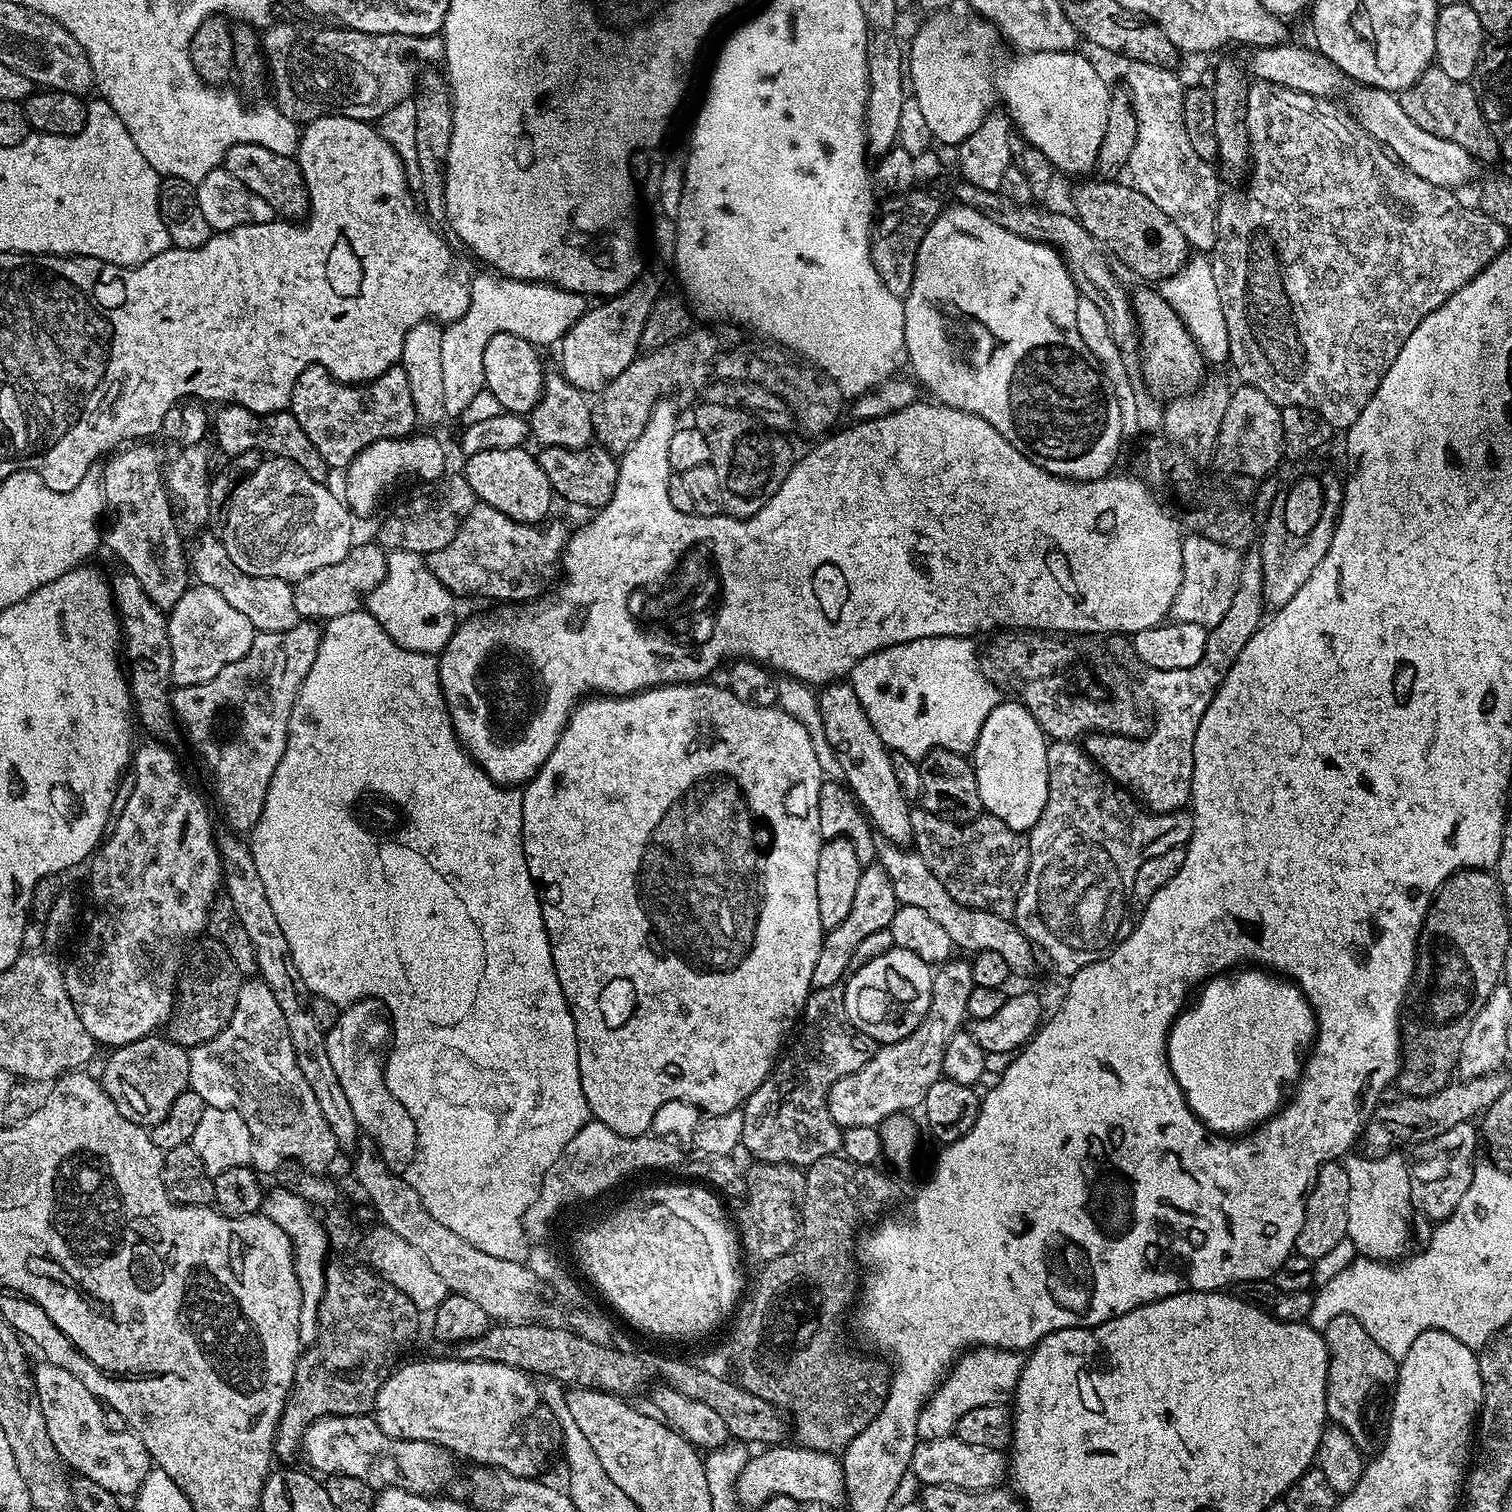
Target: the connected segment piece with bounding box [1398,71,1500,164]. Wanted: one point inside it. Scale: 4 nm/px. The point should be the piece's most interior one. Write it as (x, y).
(1449, 108)

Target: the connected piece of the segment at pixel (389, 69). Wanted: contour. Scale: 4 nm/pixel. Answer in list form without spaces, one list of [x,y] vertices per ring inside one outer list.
[[[282,22],[268,29],[262,36],[262,51],[265,55],[268,75],[272,80],[272,90],[274,92],[274,106],[286,118],[290,118],[297,124],[305,124],[317,120],[323,116],[345,116],[355,120],[366,120],[369,122],[379,121],[380,116],[398,104],[403,104],[415,93],[418,77],[422,70],[427,69],[435,62],[443,61],[444,42],[439,35],[435,36],[411,36],[410,34],[366,34],[353,28],[343,26],[332,26],[336,28],[323,28],[323,23],[316,22],[308,24],[306,22]]]

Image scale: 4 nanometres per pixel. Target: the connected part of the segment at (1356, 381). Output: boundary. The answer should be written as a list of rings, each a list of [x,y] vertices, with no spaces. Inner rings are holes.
[[[1256,82],[1249,87],[1248,97],[1246,98],[1246,118],[1244,121],[1246,122],[1246,130],[1248,131],[1252,193],[1244,200],[1244,217],[1241,220],[1217,219],[1216,245],[1211,250],[1210,259],[1212,261],[1212,273],[1214,274],[1214,286],[1218,286],[1218,302],[1222,302],[1222,318],[1226,318],[1228,360],[1230,364],[1236,367],[1237,374],[1241,376],[1239,379],[1245,384],[1262,390],[1262,394],[1266,394],[1266,398],[1270,398],[1270,402],[1279,404],[1281,408],[1285,408],[1286,406],[1306,406],[1307,408],[1314,409],[1322,418],[1326,418],[1326,422],[1332,425],[1333,429],[1347,430],[1356,421],[1358,414],[1362,414],[1366,402],[1370,402],[1370,398],[1376,393],[1376,387],[1380,385],[1384,372],[1387,370],[1389,364],[1392,363],[1392,359],[1398,354],[1398,350],[1402,350],[1406,338],[1410,338],[1410,334],[1418,326],[1418,322],[1422,322],[1435,308],[1442,306],[1442,302],[1446,302],[1446,298],[1450,298],[1450,294],[1454,294],[1459,288],[1469,284],[1499,252],[1509,247],[1510,240],[1508,240],[1508,236],[1510,236],[1510,232],[1509,229],[1503,228],[1494,218],[1490,218],[1481,212],[1475,212],[1472,208],[1462,206],[1462,202],[1458,202],[1455,191],[1434,186],[1430,182],[1426,182],[1426,178],[1418,178],[1418,174],[1414,174],[1411,170],[1404,167],[1395,156],[1389,153],[1383,144],[1379,144],[1372,135],[1360,127],[1349,113],[1347,116],[1346,113],[1340,112],[1339,106],[1332,103],[1336,102],[1328,98],[1311,96],[1305,92],[1295,92],[1289,88],[1277,88],[1275,84]]]

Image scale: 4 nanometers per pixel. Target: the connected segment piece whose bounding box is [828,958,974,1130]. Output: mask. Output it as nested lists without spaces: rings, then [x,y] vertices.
[[[949,959],[933,971],[930,1010],[926,1014],[926,1018],[922,1018],[918,1027],[898,1042],[879,1045],[870,1058],[870,1062],[866,1062],[866,1066],[862,1066],[862,1070],[854,1070],[850,1074],[838,1078],[838,1082],[834,1082],[834,1086],[830,1086],[828,1109],[830,1118],[834,1118],[834,1122],[839,1128],[842,1130],[852,1127],[876,1128],[883,1124],[886,1118],[911,1113],[913,1111],[911,1108],[919,1109],[923,1105],[926,1090],[930,1090],[930,1086],[934,1086],[934,1082],[941,1079],[942,1054],[946,1054],[946,1042],[950,1042],[950,1038],[954,1038],[954,1034],[961,1031],[963,1024],[960,1023],[968,1016],[966,1002],[970,998],[970,990],[974,986],[971,963],[967,959],[956,959]]]

